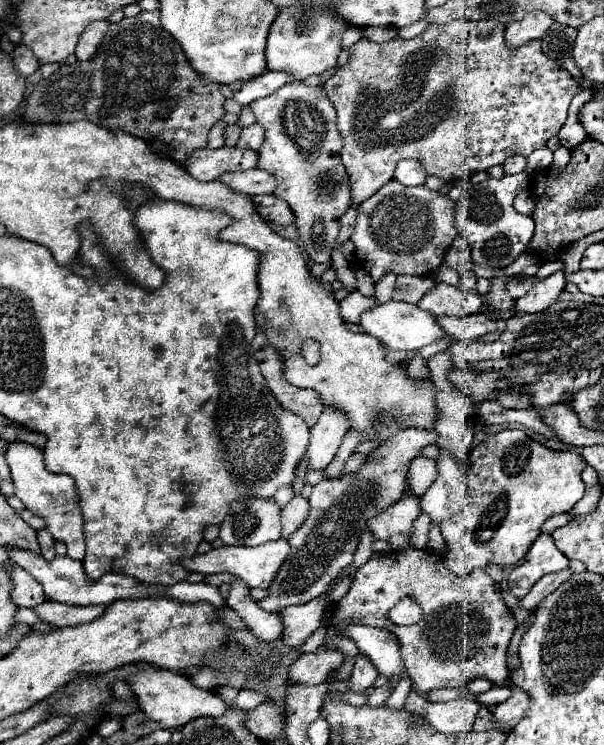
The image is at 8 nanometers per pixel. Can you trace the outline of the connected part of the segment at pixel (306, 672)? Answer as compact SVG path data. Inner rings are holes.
M321 647L313 653L299 655L287 669L287 683L319 685L329 679L345 663L345 655L333 647Z

